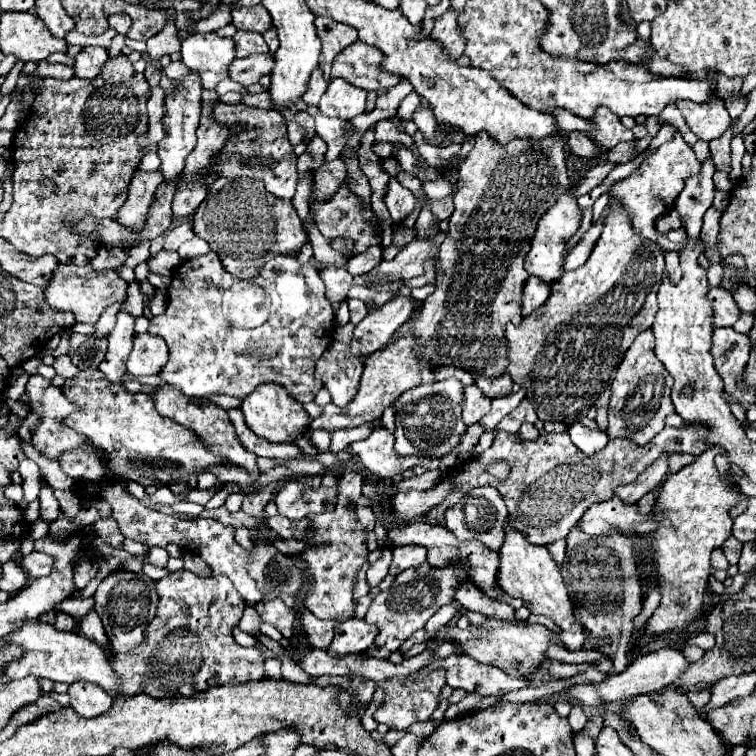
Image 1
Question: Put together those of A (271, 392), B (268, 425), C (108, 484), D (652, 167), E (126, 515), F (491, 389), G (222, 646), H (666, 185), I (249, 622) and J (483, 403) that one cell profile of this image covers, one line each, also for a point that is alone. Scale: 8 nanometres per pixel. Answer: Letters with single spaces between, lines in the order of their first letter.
A B
C E
D H
F
G
I
J

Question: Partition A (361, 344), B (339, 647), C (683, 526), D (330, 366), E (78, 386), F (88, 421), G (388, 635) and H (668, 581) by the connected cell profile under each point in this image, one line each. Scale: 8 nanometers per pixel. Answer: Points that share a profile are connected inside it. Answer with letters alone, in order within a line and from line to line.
A
B
C H
D
E F
G

